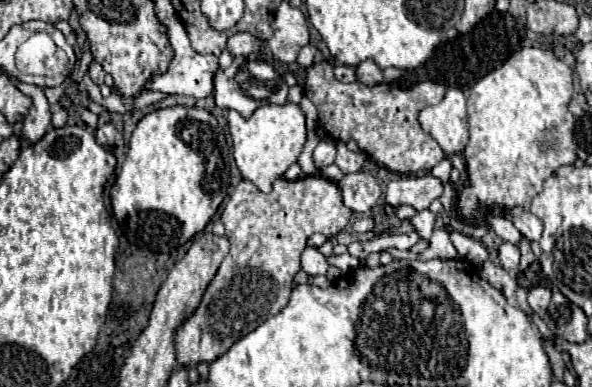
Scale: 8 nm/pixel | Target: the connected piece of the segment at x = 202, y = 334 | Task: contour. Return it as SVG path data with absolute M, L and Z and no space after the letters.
M318 174L304 176L298 180L278 178L270 194L260 192L252 182L240 180L232 190L228 204L222 212L222 224L226 226L226 238L230 240L230 252L220 264L214 280L204 292L204 298L194 312L178 330L176 330L176 354L180 366L196 366L200 362L212 362L218 354L224 354L238 338L246 336L250 330L266 322L274 312L282 310L294 288L294 276L300 272L300 254L306 248L306 240L312 234L334 236L342 232L350 222L352 210L342 204L342 192L336 182L326 180Z

